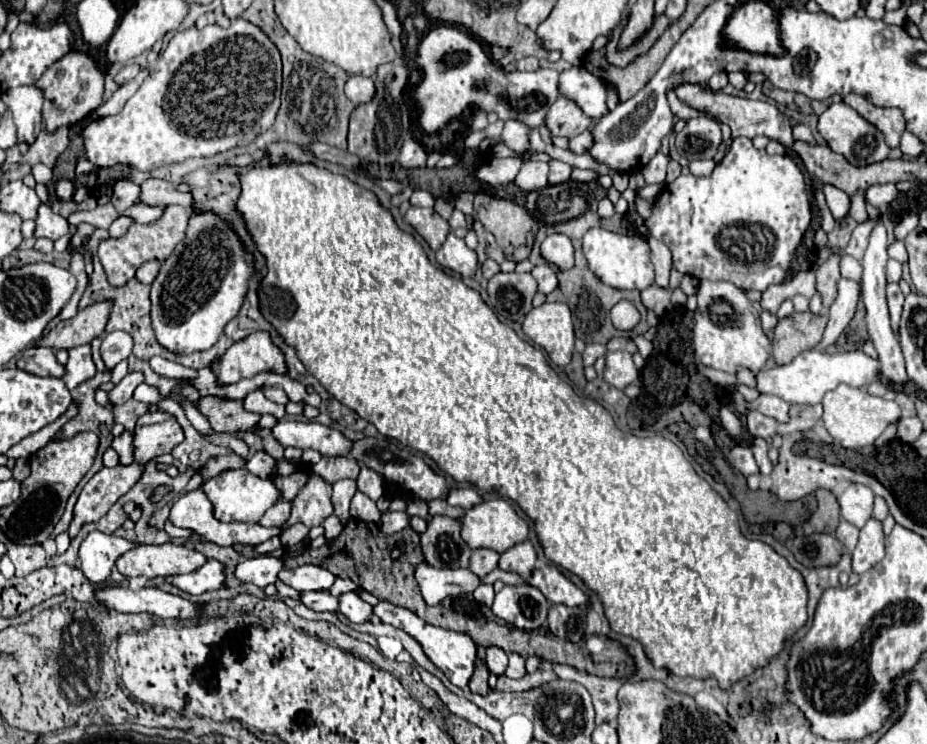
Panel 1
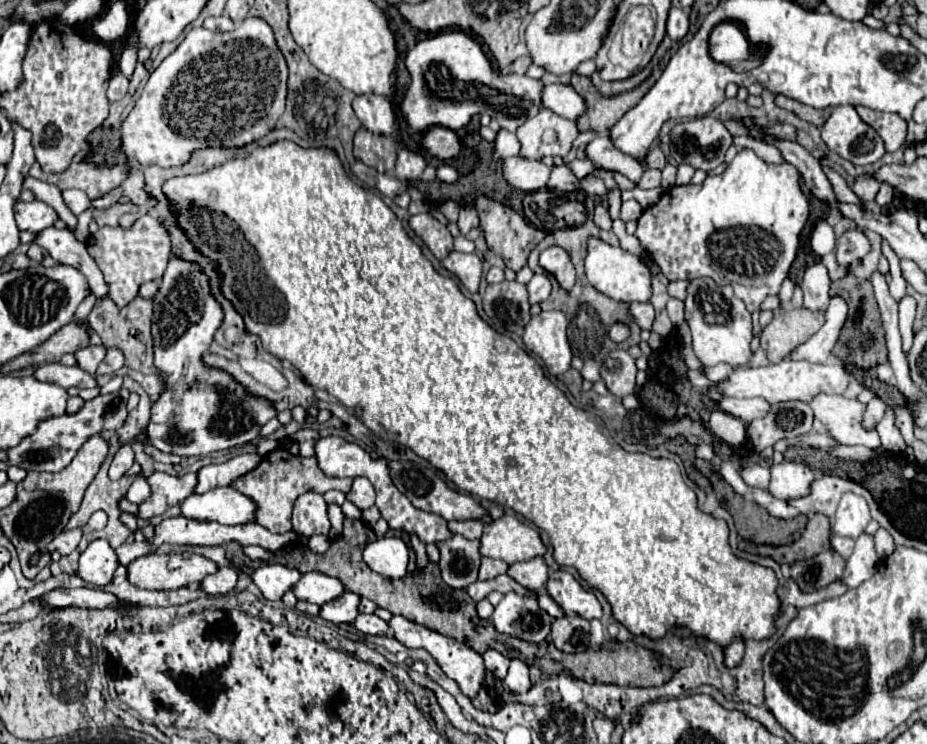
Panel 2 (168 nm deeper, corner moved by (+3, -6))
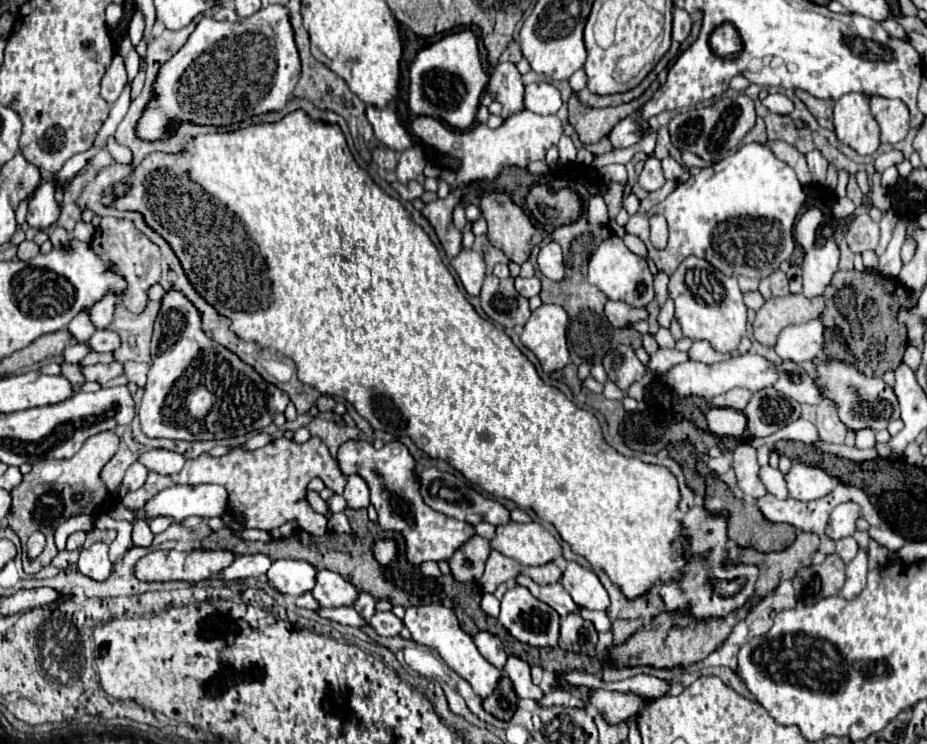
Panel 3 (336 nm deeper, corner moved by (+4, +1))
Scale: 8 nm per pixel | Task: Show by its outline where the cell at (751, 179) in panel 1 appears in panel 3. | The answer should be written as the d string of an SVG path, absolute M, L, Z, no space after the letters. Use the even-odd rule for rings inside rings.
M751 142L751 144L741 146L735 154L723 158L721 162L709 168L703 168L699 174L691 176L687 182L677 184L677 188L663 202L653 206L647 214L631 216L629 222L625 224L625 230L627 234L633 234L647 244L649 258L655 262L657 270L665 272L667 276L671 276L677 270L681 260L685 260L687 256L697 256L713 264L713 268L717 268L725 276L737 278L739 288L745 294L745 292L757 290L763 278L773 274L781 262L791 258L793 248L795 248L793 224L805 199L803 186L799 184L795 170L789 164L777 160L767 146L759 142ZM655 214L665 216L669 224L669 242L665 250L655 250L649 240L649 218Z

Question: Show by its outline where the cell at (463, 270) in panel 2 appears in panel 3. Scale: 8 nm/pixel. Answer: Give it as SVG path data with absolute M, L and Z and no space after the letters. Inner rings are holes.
M461 250L455 258L451 258L451 266L459 274L459 280L465 286L465 290L471 296L479 296L485 278L483 256L475 250Z

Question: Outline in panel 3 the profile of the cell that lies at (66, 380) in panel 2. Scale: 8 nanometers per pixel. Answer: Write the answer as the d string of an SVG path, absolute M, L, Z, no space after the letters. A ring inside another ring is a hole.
M111 362L111 364L95 364L95 366L89 366L89 368L81 368L81 374L85 376L85 380L95 380L101 386L105 386L111 378L115 378L123 372L121 372L119 362Z

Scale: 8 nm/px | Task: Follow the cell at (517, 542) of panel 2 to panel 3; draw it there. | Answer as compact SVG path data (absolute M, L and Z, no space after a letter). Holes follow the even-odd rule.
M537 522L501 524L491 538L491 548L523 566L541 566L561 556L557 540Z

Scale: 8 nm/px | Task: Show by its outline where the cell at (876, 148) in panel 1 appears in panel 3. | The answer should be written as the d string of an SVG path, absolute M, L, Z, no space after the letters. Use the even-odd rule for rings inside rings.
M857 92L845 94L833 108L835 136L857 154L869 156L879 148L879 124L869 112L869 98Z

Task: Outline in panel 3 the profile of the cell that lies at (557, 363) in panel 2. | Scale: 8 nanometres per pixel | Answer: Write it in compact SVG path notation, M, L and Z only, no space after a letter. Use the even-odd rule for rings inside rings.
M541 304L535 312L531 312L531 318L527 320L527 324L523 328L521 342L531 352L535 352L535 356L541 362L543 372L547 372L547 374L555 372L555 370L561 370L569 362L569 350L567 350L565 332L567 332L567 312L557 304Z

